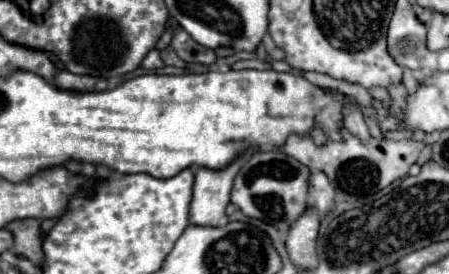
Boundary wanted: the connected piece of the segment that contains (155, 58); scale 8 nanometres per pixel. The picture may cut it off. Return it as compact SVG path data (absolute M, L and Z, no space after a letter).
M157 49L149 51L149 53L145 55L141 67L145 67L145 69L161 69L161 67L163 67L163 61L161 61L161 57L159 57L159 51L157 51Z

